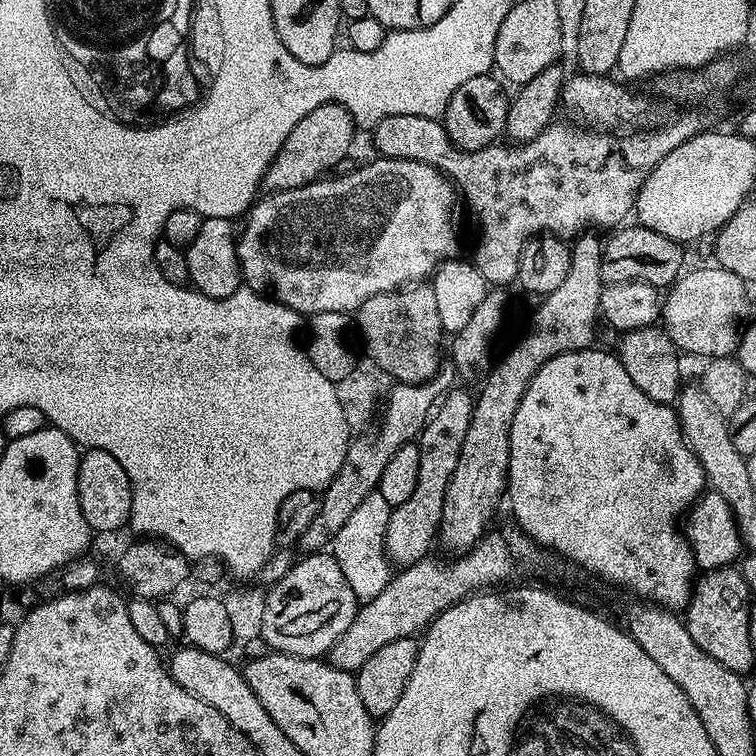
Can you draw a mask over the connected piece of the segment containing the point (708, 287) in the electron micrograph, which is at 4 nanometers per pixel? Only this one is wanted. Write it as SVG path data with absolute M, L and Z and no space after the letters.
M710 264L708 268L698 268L683 273L675 284L667 291L661 307L662 326L676 348L685 355L704 356L716 359L732 356L737 348L739 333L742 326L740 320L748 304L746 294L747 283L717 264Z

